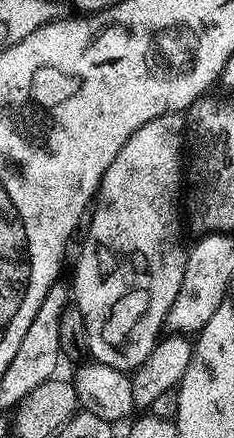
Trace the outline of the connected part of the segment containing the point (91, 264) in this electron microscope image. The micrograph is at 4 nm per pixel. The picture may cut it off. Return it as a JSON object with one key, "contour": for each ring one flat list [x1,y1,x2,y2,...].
{"contour":[[165,113,144,123,144,127,120,147,120,155,112,159,112,167,104,171,98,185,85,226,86,238,74,265,72,301,83,315,89,356,108,367,116,367,124,374,140,368,144,359,152,355,184,279,188,249,185,244,182,246,180,186,184,181,185,131,186,119,182,113]]}

